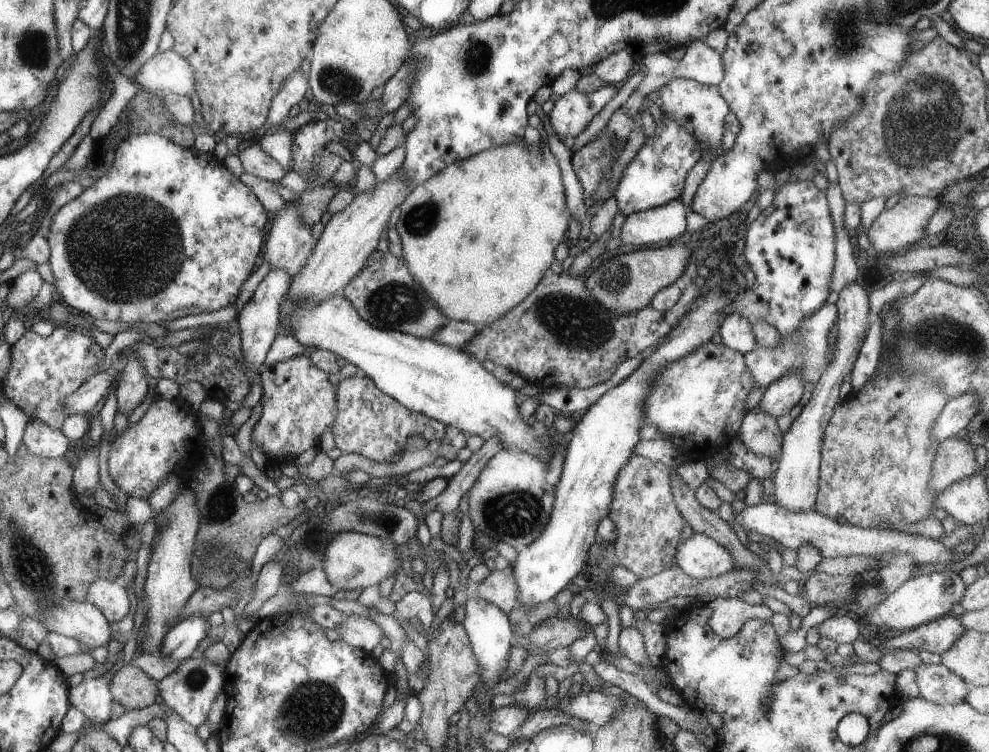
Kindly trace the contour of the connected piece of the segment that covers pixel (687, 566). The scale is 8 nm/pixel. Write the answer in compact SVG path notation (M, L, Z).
M693 533L677 549L676 566L694 578L719 577L737 568L737 557L714 536Z

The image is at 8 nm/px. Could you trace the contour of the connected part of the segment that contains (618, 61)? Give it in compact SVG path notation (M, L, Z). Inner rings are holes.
M618 51L606 57L602 62L596 63L593 73L601 78L608 87L618 82L625 82L635 70L636 62L626 51Z

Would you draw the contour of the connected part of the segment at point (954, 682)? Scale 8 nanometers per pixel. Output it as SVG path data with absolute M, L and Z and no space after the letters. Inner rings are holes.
M942 663L915 669L919 695L931 703L953 705L964 702L972 687Z

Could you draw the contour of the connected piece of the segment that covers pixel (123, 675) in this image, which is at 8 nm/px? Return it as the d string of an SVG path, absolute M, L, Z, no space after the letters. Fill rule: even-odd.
M132 664L124 667L118 665L111 671L111 695L126 710L146 708L156 702L156 681L140 667Z

